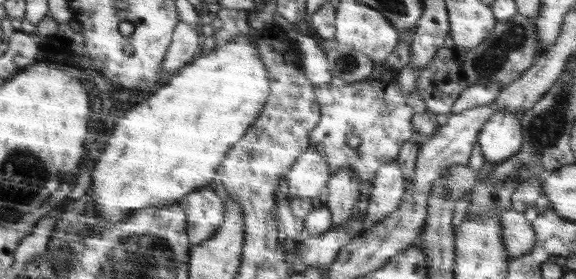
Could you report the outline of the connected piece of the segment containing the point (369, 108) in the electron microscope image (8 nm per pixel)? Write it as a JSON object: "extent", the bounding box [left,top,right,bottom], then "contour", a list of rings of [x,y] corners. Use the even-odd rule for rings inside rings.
{"extent":[310,69,428,193],"contour":[[[387,69],[386,71],[383,71],[383,74],[379,74],[379,78],[375,79],[367,79],[367,81],[360,81],[359,83],[354,83],[351,85],[345,85],[343,87],[333,87],[330,85],[323,85],[319,87],[315,87],[315,92],[317,92],[317,98],[319,106],[321,107],[321,121],[318,123],[317,128],[313,130],[313,132],[310,133],[310,145],[313,147],[313,149],[319,151],[321,155],[327,156],[327,163],[330,165],[330,174],[333,175],[336,172],[340,172],[344,166],[348,166],[348,168],[353,168],[353,174],[358,178],[358,184],[360,185],[360,193],[361,188],[363,188],[364,184],[368,184],[368,182],[373,182],[376,178],[376,174],[379,173],[379,168],[383,164],[386,164],[389,161],[398,161],[398,154],[399,151],[402,150],[403,146],[405,146],[409,141],[415,141],[417,145],[419,145],[419,148],[421,148],[421,144],[423,142],[426,142],[427,139],[424,139],[420,137],[419,133],[413,129],[412,126],[412,119],[415,114],[423,114],[428,113],[427,108],[425,108],[425,104],[423,104],[423,100],[421,100],[421,96],[419,96],[418,92],[415,91],[412,94],[401,94],[401,90],[399,88],[399,76],[398,72],[394,69]],[[346,134],[355,134],[355,136],[359,137],[361,140],[361,144],[359,148],[356,150],[349,150],[346,145]]]}

